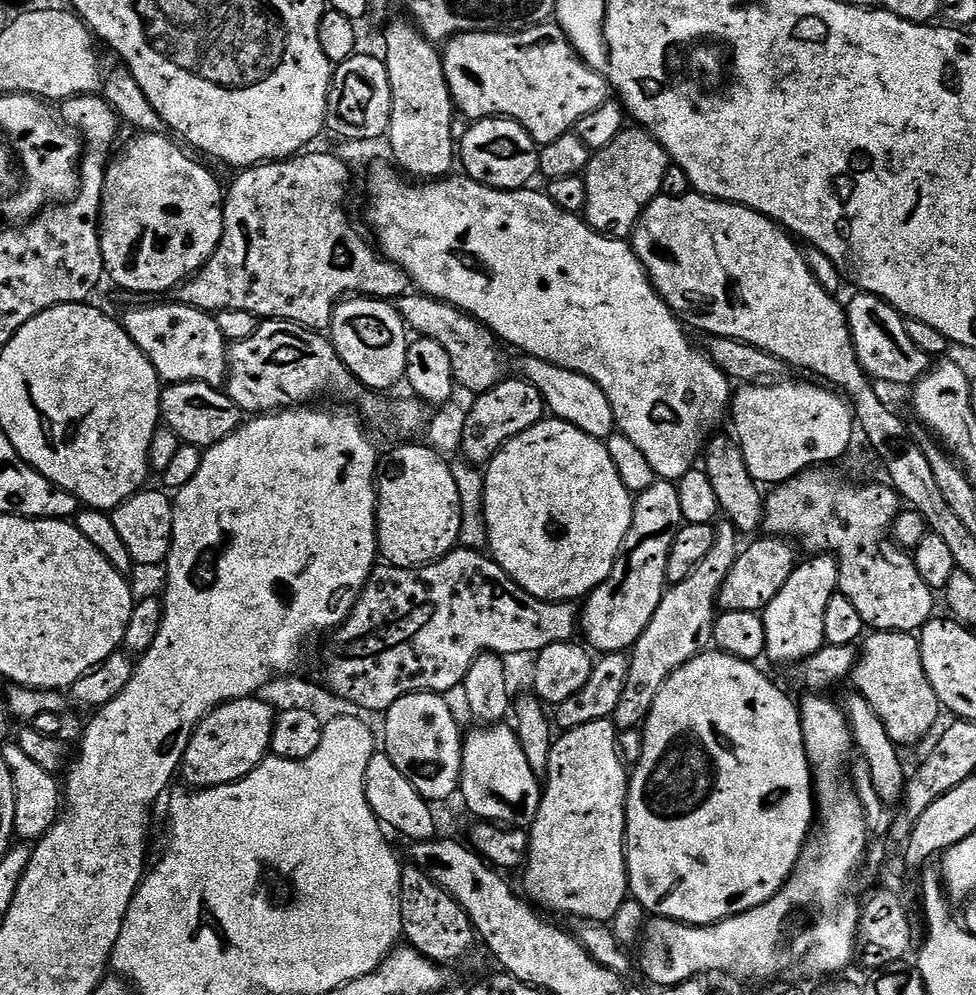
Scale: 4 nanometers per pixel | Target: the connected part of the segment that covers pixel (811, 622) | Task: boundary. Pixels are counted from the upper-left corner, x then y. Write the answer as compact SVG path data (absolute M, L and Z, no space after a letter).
M816 554L808 561L797 563L796 568L786 578L786 586L774 594L774 598L767 604L762 613L766 626L766 656L776 664L799 665L801 660L810 658L819 648L824 647L824 631L826 630L826 605L840 587L840 567L836 560L827 554Z

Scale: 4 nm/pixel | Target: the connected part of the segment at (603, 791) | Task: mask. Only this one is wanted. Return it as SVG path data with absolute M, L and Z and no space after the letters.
M607 719L586 722L586 726L557 735L552 741L538 814L528 832L528 858L522 872L527 899L545 913L577 916L580 922L611 922L624 900L629 899L626 810L630 772L627 767L624 769L624 760L616 749L616 735L615 723Z

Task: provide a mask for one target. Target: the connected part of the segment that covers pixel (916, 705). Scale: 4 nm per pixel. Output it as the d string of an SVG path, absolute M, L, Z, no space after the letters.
M873 631L863 637L863 644L850 680L856 683L855 691L870 702L874 714L882 718L886 734L890 734L898 746L916 744L928 735L931 737L942 705L938 694L934 694L934 686L930 686L930 678L926 678L919 639L910 632Z

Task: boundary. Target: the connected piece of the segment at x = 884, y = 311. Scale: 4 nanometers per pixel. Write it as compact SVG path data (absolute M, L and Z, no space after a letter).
M860 292L852 301L847 301L848 329L852 335L852 345L864 373L873 381L884 384L915 385L927 374L930 358L910 342L906 335L905 317L884 300L868 292Z

